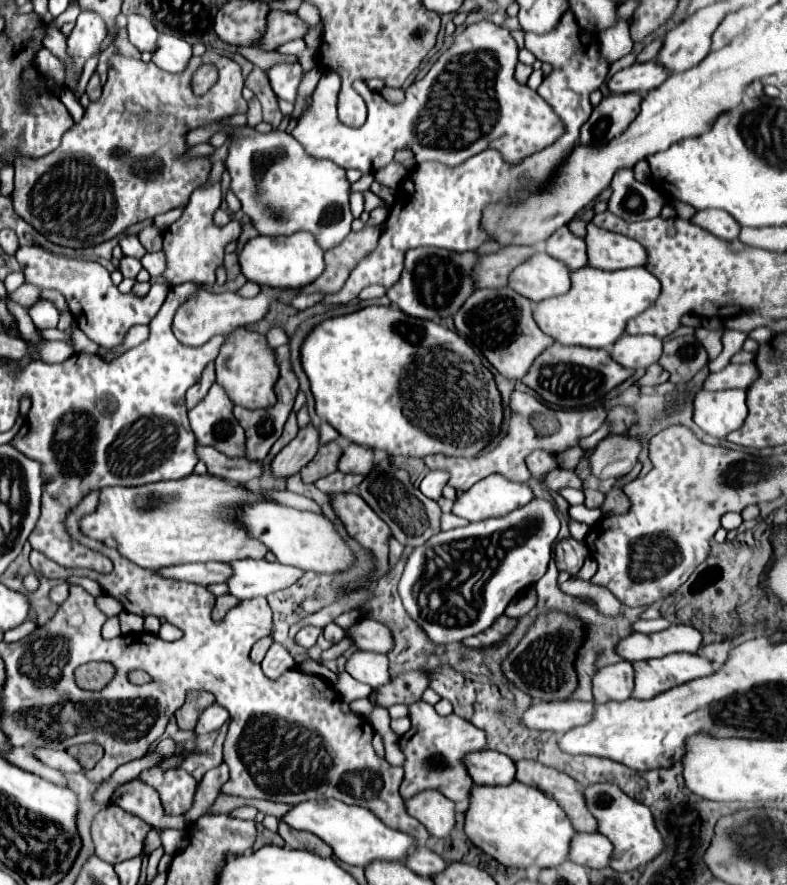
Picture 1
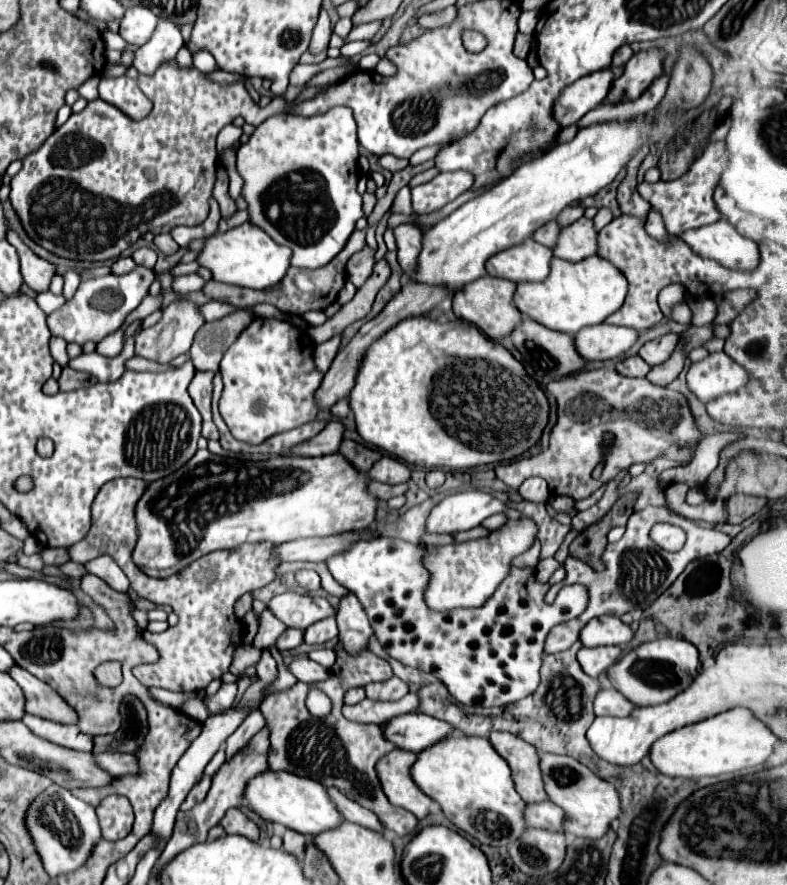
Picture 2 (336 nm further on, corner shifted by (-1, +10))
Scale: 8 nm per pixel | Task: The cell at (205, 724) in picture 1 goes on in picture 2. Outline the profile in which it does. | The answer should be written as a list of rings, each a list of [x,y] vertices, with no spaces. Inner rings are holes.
[[[222,683],[220,691],[206,701],[208,713],[216,715],[218,711],[228,711],[234,703],[234,697],[236,697],[236,683]]]

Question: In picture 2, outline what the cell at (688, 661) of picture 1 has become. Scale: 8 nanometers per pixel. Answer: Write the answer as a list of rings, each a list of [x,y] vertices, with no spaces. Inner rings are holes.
[[[664,637],[644,645],[638,645],[626,653],[608,671],[608,679],[616,691],[620,691],[634,705],[658,705],[674,699],[682,693],[698,675],[698,649],[686,639]]]

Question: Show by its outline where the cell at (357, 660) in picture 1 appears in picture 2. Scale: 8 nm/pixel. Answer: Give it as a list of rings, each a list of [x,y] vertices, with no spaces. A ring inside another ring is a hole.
[[[354,593],[340,597],[336,621],[340,629],[340,643],[346,647],[346,651],[358,653],[360,649],[368,647],[368,639],[372,637],[372,627],[364,613],[362,603]]]

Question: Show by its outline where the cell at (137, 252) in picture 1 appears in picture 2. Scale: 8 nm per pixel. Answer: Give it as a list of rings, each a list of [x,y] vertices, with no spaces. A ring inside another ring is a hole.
[[[142,247],[142,249],[136,249],[132,253],[132,259],[136,261],[136,265],[142,265],[142,267],[152,269],[154,263],[156,263],[156,251],[150,249],[150,247]]]

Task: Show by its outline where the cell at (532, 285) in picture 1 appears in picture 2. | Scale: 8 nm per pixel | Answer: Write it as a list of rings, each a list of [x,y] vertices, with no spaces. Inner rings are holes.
[[[524,239],[522,243],[492,255],[486,261],[486,271],[492,277],[502,277],[514,283],[520,281],[544,281],[550,271],[552,251],[534,239]]]

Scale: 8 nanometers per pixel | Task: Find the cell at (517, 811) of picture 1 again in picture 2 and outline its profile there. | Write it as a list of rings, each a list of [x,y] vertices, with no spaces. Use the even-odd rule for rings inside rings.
[[[454,733],[450,739],[442,739],[438,747],[416,753],[410,773],[418,789],[434,799],[458,829],[466,831],[482,845],[506,847],[524,833],[524,801],[514,789],[508,763],[494,751],[486,737]]]

